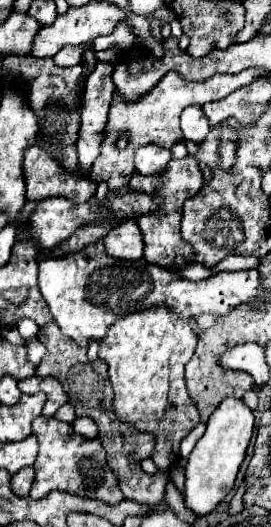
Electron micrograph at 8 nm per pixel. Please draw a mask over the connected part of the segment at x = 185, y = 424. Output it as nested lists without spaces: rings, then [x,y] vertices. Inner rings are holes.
[[[153,307],[117,319],[99,347],[99,359],[109,367],[113,411],[133,429],[155,435],[151,459],[159,469],[169,469],[179,461],[181,439],[201,421],[183,377],[183,367],[195,353],[195,345],[197,335],[193,333],[189,319],[179,321],[169,309]]]

